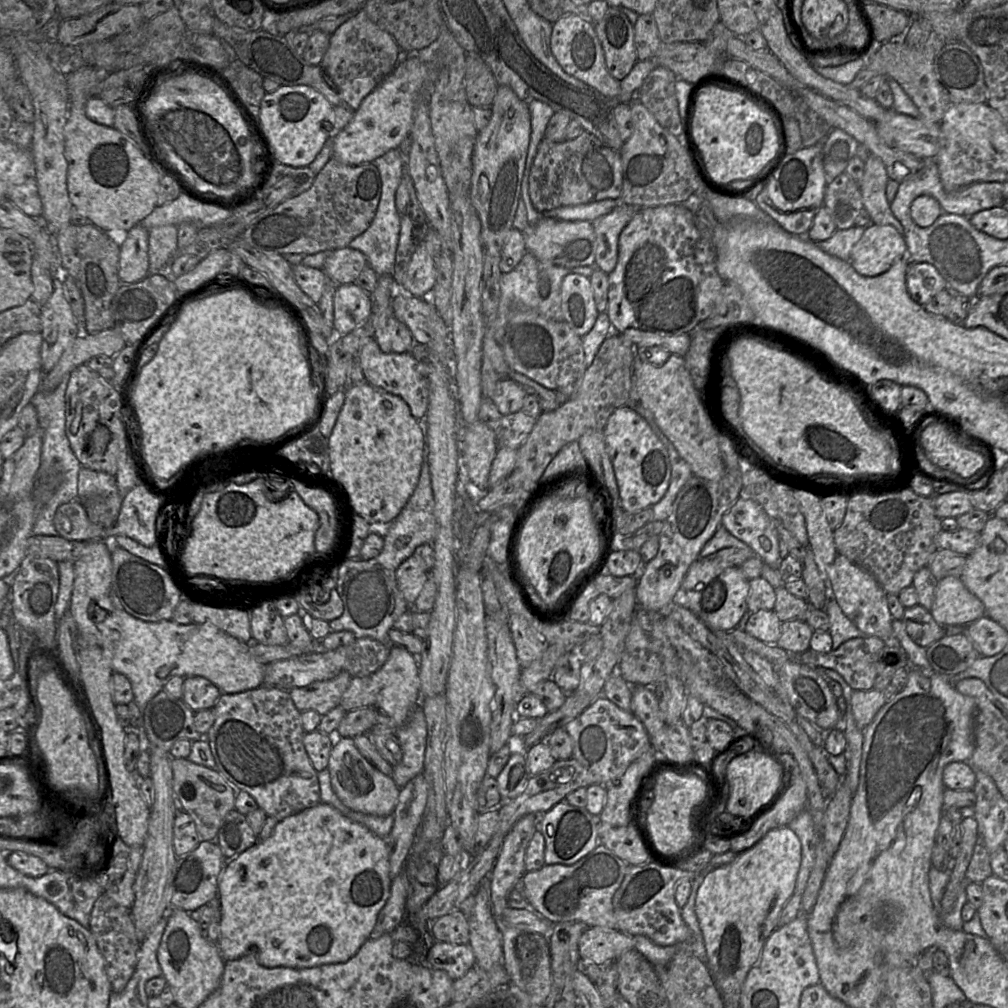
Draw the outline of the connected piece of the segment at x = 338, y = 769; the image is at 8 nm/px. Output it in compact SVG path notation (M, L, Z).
M336 737L333 740L327 768L332 789L346 807L376 816L394 813L400 788L392 777L383 774L367 761L356 748L352 737Z

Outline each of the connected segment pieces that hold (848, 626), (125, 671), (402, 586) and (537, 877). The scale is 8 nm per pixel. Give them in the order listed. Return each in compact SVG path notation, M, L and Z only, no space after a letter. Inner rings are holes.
M825 581L826 603L825 611L830 621L829 633L832 637L832 650L836 650L844 642L854 639L868 637L860 631L842 612L832 591L831 582Z
M111 591L112 611L102 622L96 622L99 630L99 645L111 650L114 672L125 675L131 683L136 702L142 716L147 703L163 690L164 685L174 676L183 678L201 676L215 684L221 693L233 694L255 689L263 684L266 665L258 662L250 653L250 644L243 643L212 624L191 623L181 625L173 620L147 622L127 613Z
M415 554L397 568L397 584L409 606L414 604L428 578L429 572L425 564Z
M599 843L594 850L572 865L545 864L522 877L523 896L532 910L553 924L583 922L588 927L616 929L612 898L620 887L628 864Z

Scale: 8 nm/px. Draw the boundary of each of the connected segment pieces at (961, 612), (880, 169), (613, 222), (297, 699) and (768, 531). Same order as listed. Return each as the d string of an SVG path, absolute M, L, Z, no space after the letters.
M948 576L937 582L930 614L944 627L967 626L986 615L986 609L982 601L966 588L960 577Z
M870 154L864 162L864 173L859 183L863 208L868 212L872 223L890 225L903 235L903 226L891 212L886 199L888 179L882 161Z
M619 202L619 204L611 212L592 222L596 237L595 266L606 274L610 274L617 264L620 233L640 208L645 207L635 207Z
M341 671L332 679L316 681L305 687L292 688L289 694L300 712L314 710L323 716L340 704L341 697L351 679L347 671Z
M739 497L730 509L723 515L721 525L734 537L748 545L765 564L773 569L779 569L782 558L779 553L779 535L776 519L771 519L763 508L749 497Z

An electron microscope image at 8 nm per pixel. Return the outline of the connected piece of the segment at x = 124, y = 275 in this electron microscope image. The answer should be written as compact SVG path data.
M141 224L121 238L118 275L123 284L139 282L149 275L148 239L149 231Z

